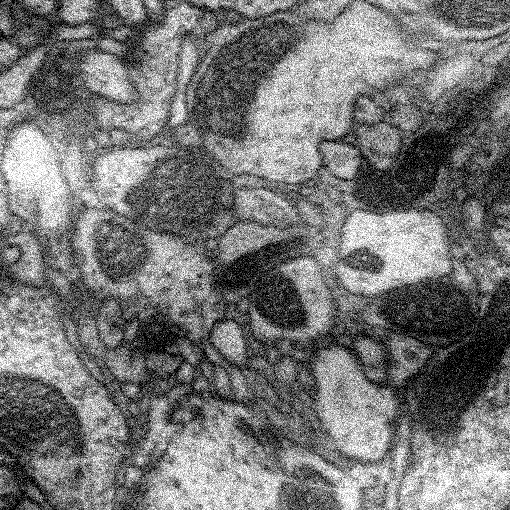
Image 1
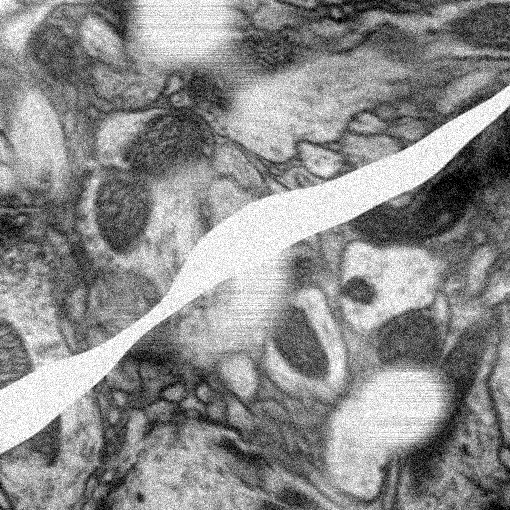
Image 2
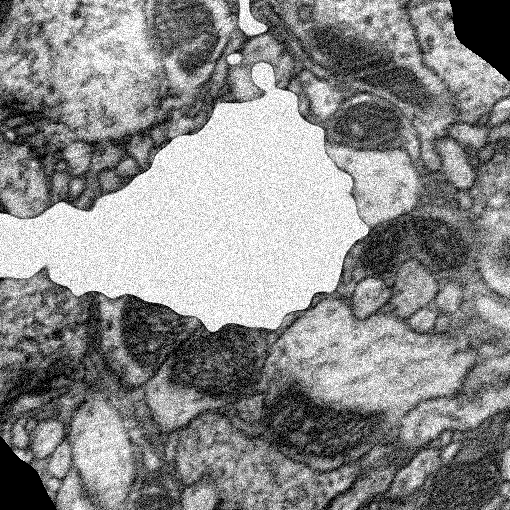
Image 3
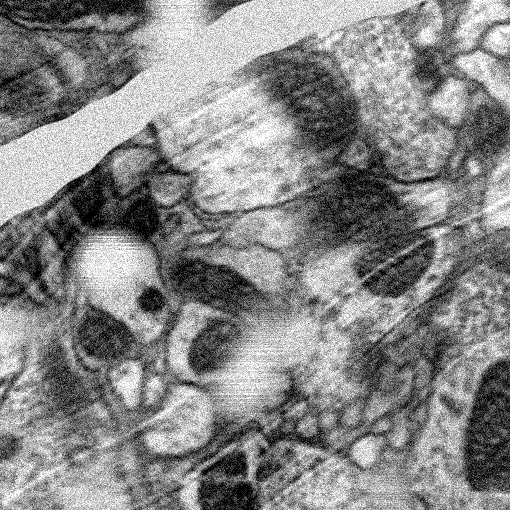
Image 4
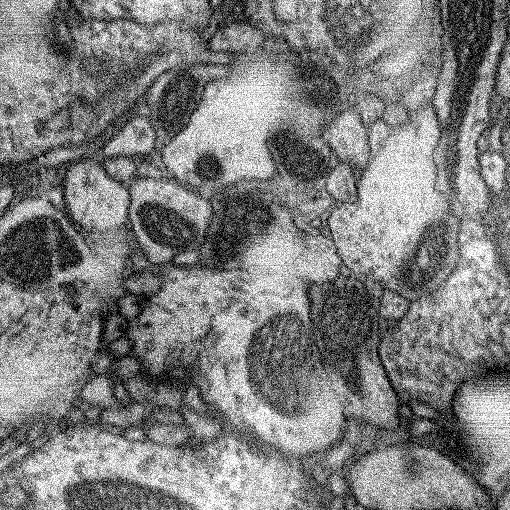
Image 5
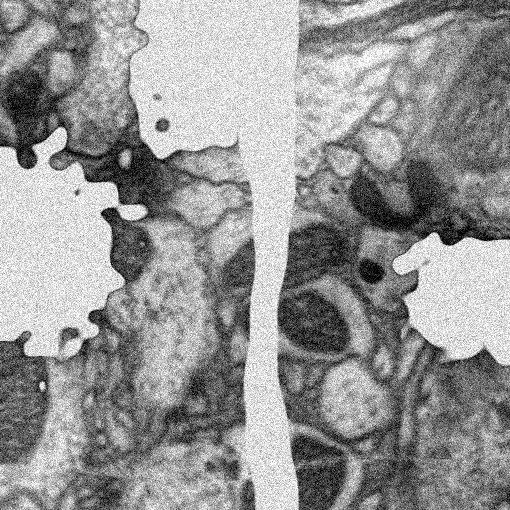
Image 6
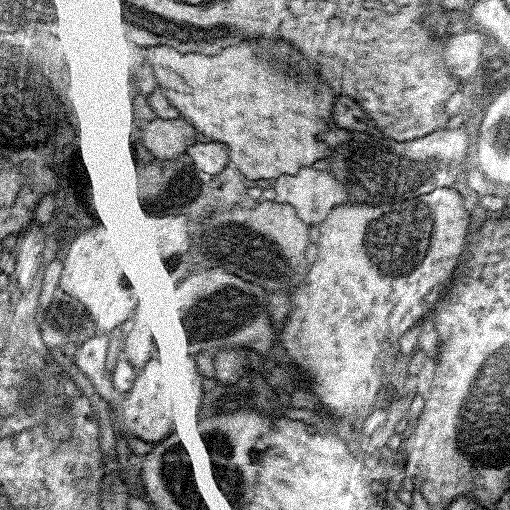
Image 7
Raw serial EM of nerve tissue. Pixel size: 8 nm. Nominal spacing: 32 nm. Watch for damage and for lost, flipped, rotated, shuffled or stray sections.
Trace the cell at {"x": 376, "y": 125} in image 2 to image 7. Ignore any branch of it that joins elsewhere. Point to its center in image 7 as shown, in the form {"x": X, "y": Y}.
{"x": 159, "y": 103}

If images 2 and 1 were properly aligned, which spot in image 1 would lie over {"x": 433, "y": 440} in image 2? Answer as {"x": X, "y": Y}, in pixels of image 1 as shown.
{"x": 459, "y": 394}

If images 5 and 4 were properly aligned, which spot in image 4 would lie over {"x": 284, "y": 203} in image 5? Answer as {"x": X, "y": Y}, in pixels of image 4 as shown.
{"x": 180, "y": 248}

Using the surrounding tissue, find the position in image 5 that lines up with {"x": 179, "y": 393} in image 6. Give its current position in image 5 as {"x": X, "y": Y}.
{"x": 139, "y": 318}

